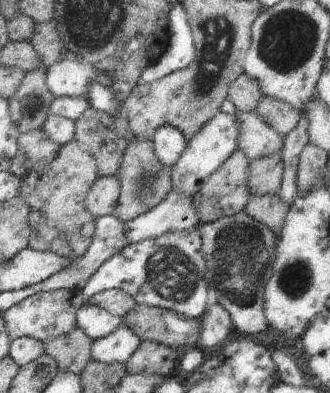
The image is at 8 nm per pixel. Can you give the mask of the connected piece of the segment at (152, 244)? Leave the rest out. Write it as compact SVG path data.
M197 230L167 232L159 238L128 244L123 250L119 250L115 256L102 263L81 290L88 299L104 290L121 289L127 292L137 305L161 307L183 314L185 318L197 320L208 307L205 272L207 264L203 256L201 234Z

